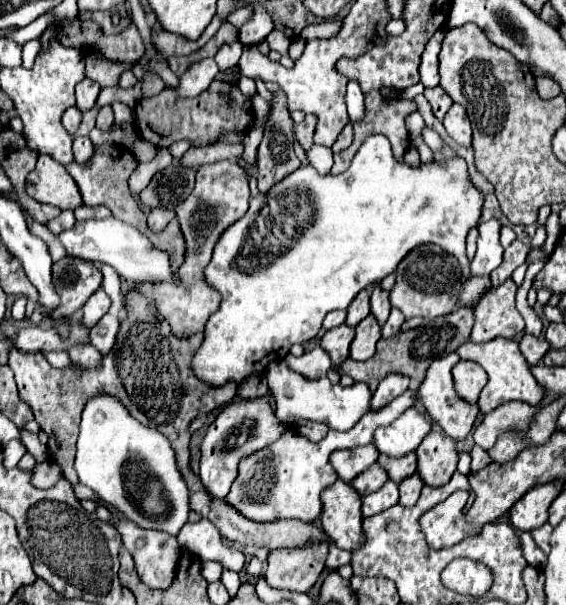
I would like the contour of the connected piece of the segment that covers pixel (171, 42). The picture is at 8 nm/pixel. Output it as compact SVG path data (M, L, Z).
M214 16L212 22L206 26L206 30L202 32L202 36L198 40L188 40L180 34L172 34L172 32L158 32L154 36L154 46L156 50L160 50L166 58L172 56L172 54L192 54L196 52L198 48L202 48L214 34L216 30L220 28L220 18Z

